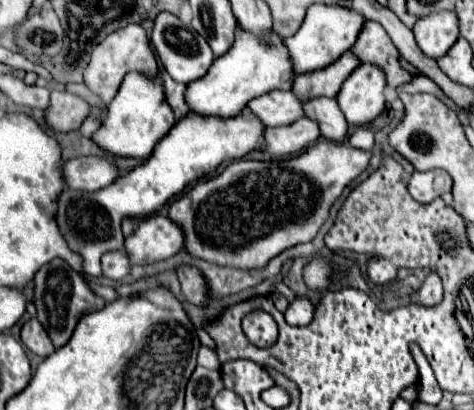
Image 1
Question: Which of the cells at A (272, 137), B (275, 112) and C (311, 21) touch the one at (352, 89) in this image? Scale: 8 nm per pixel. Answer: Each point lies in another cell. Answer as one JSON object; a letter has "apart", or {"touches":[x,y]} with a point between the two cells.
{"A":"apart","B":"apart","C":"apart"}

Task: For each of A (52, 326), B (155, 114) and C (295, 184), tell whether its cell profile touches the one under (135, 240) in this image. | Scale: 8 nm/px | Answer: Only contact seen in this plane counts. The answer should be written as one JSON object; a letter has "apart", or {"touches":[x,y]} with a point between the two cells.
{"A":"apart","B":"apart","C":{"touches":[180,228]}}

